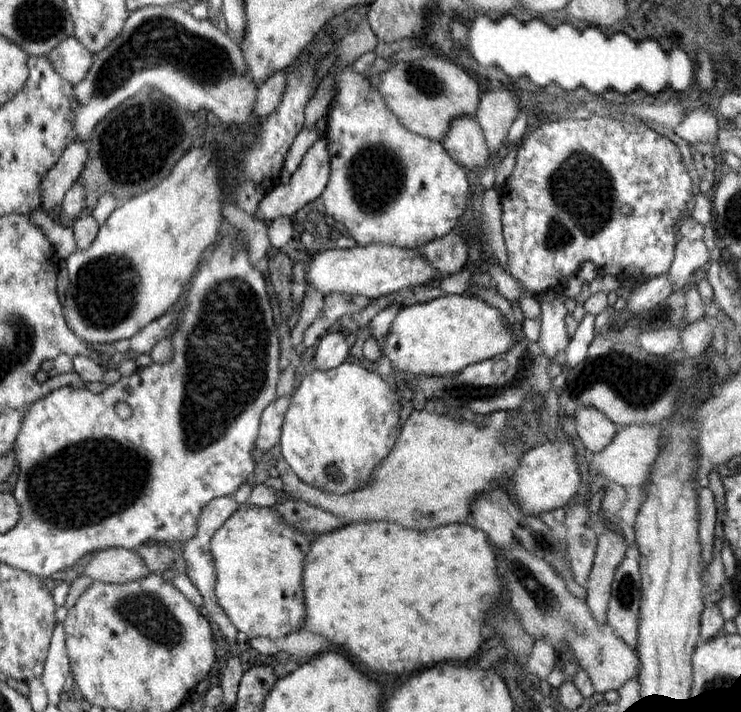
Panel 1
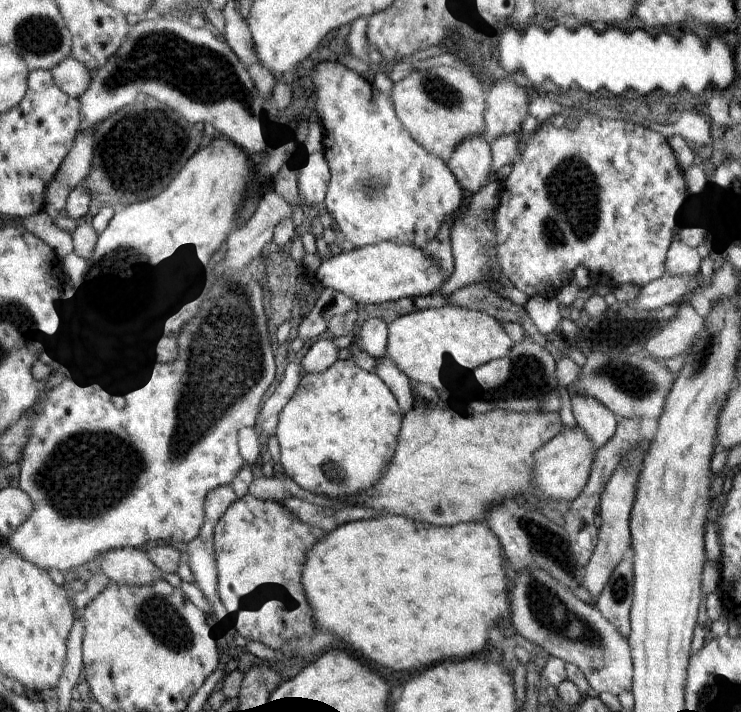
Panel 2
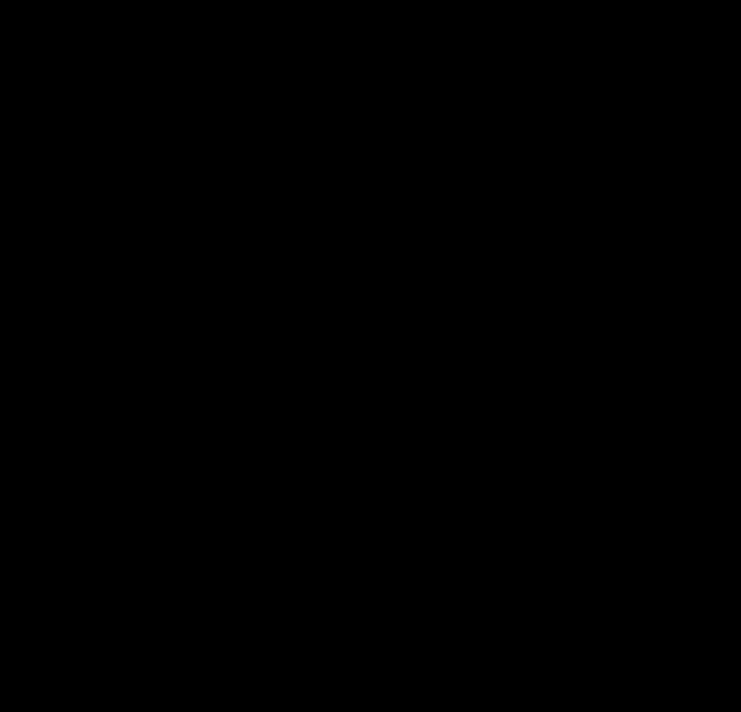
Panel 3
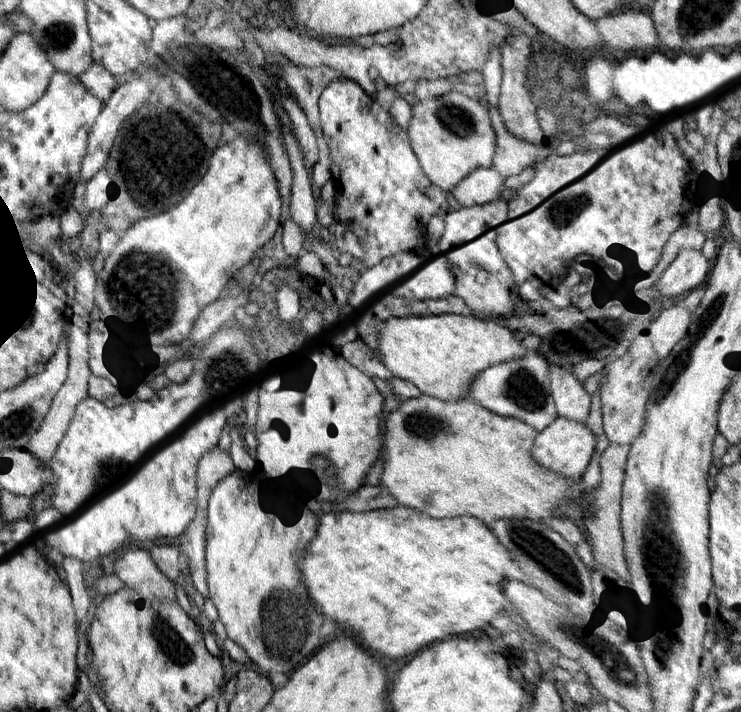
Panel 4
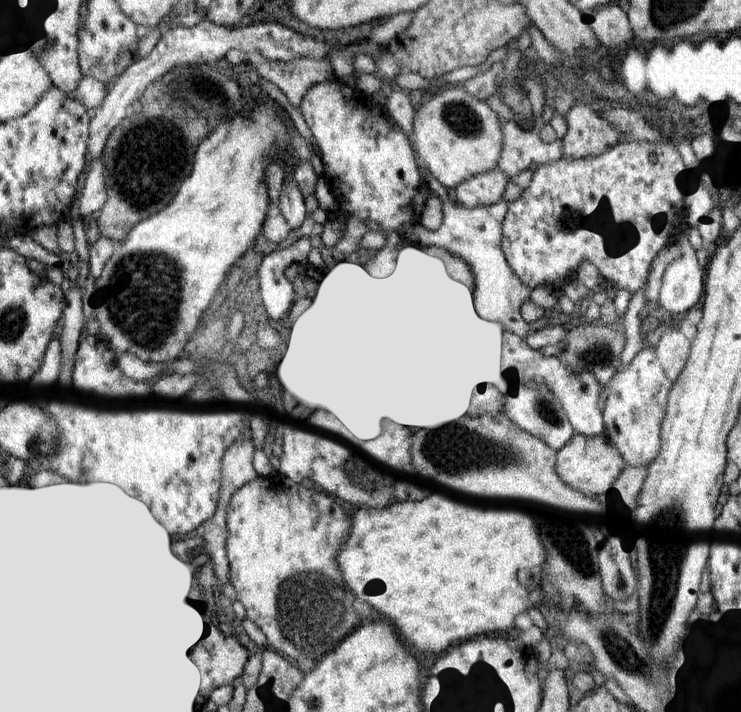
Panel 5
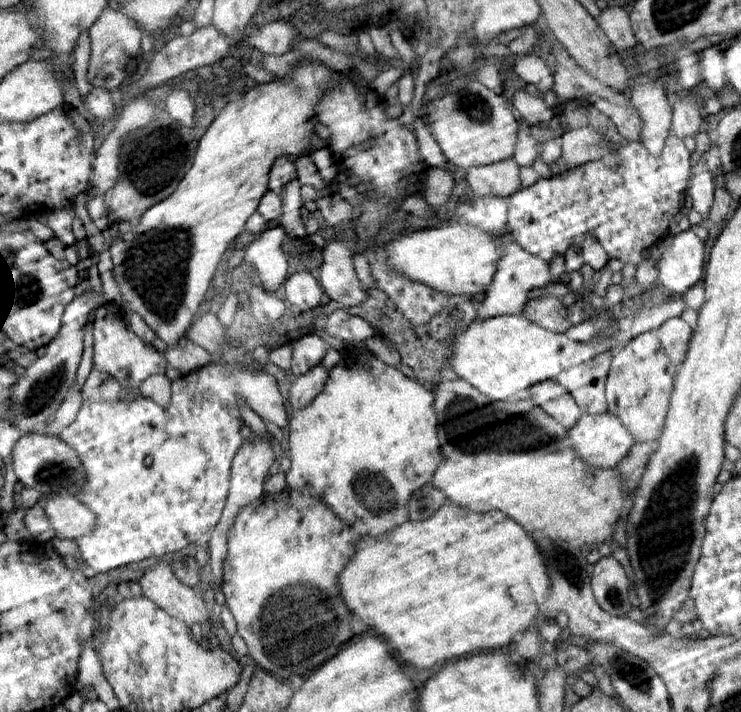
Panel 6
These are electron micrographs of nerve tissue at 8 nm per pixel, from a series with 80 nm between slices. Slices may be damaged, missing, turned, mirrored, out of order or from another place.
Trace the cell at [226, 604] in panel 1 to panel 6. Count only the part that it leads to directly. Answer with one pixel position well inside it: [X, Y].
[284, 560]

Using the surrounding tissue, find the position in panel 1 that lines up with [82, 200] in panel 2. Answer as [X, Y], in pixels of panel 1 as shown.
[81, 194]

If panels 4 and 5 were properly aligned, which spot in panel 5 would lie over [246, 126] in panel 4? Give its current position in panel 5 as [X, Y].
[227, 123]

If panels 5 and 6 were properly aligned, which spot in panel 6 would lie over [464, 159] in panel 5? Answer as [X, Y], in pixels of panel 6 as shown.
[472, 141]

